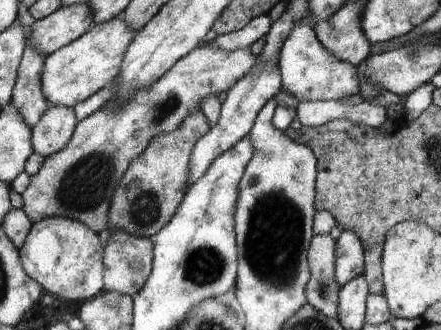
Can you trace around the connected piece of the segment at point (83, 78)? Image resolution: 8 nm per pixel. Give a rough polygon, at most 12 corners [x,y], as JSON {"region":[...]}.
{"region":[[121,17],[47,55],[48,108],[110,86],[134,34]]}

